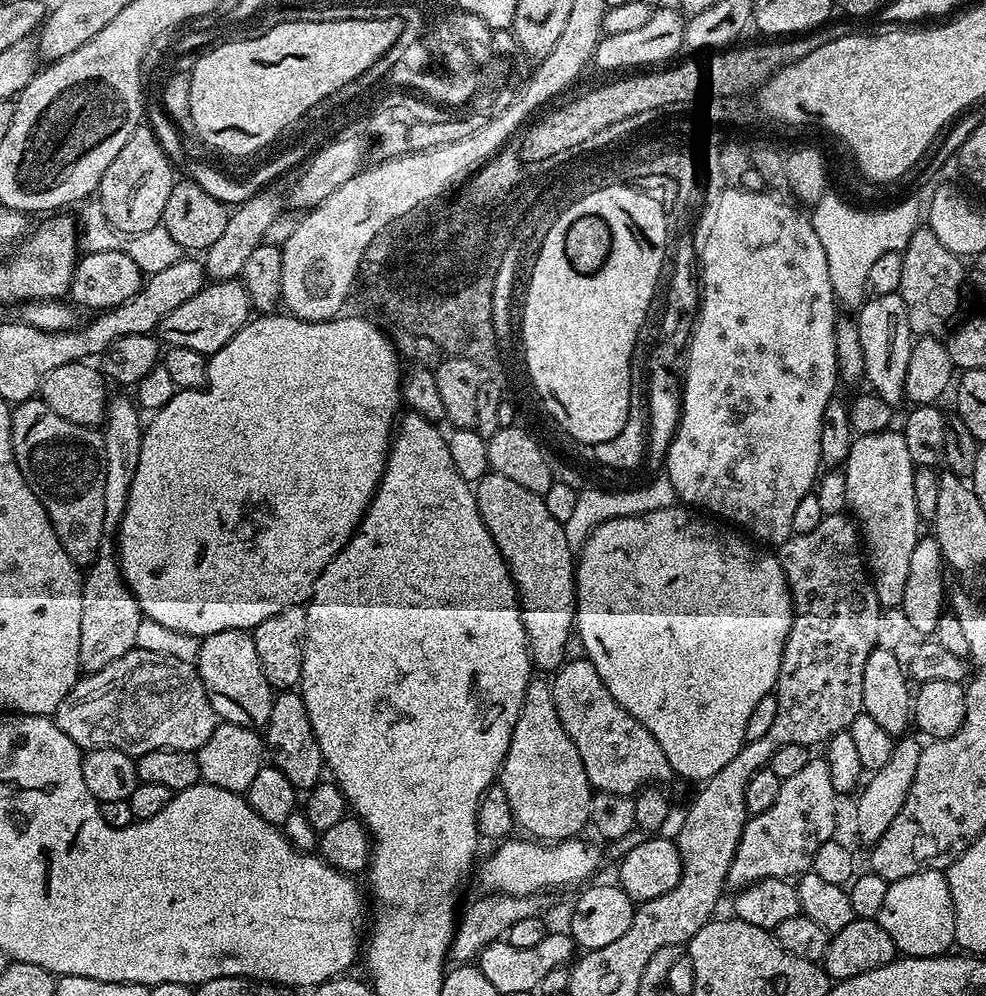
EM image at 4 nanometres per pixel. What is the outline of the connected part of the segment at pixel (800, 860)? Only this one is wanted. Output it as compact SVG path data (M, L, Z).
M810 758L802 770L780 781L774 806L770 806L770 810L762 810L762 814L757 816L749 815L734 862L730 862L727 887L739 890L762 878L787 880L809 871L818 846L837 835L836 800L838 794L830 783L827 759Z

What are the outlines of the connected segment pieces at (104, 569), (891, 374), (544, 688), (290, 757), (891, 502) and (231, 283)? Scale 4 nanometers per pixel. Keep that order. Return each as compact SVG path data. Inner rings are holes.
M101 544L99 556L92 561L83 577L80 670L84 674L102 670L102 666L110 666L114 658L122 658L122 654L136 647L136 639L140 636L142 613L134 594L128 589L128 584L120 573L120 561L114 555L113 545L111 548L110 544Z
M899 292L865 299L858 309L855 322L858 326L858 338L862 338L864 375L867 383L872 383L869 384L871 391L882 397L887 404L899 405L899 400L905 399L906 368L914 343L910 318L906 314L906 302L902 302Z
M547 679L528 681L498 782L502 790L506 790L517 825L521 829L524 827L528 831L525 833L537 841L570 840L579 837L583 833L580 831L589 827L594 789L586 778L586 766L582 766L578 746L570 742L570 734L566 734L558 718L552 685Z
M280 690L275 693L266 725L266 752L274 767L282 770L298 790L311 790L321 783L323 776L320 775L326 772L324 759L310 726L310 714L306 714L306 702L299 691Z
M889 430L865 436L856 436L850 446L848 459L842 465L846 478L846 498L851 515L858 521L862 533L866 567L875 588L875 594L883 609L897 609L905 593L907 571L910 570L911 553L922 535L922 521L918 506L914 506L914 474L916 468L906 450L903 431Z
M239 279L208 282L194 298L182 302L178 310L170 310L170 314L160 320L158 336L165 345L173 348L187 346L190 350L211 354L226 346L226 342L248 323L253 312L250 298Z

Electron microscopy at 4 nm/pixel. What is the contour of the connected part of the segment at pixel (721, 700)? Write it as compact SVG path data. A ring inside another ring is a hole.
M673 506L647 512L641 516L623 516L617 520L607 520L589 532L588 540L583 548L579 549L578 559L574 564L576 570L574 632L578 640L580 636L580 644L584 647L583 655L592 663L594 670L598 670L598 678L602 678L606 690L610 690L613 698L639 724L650 730L654 742L662 746L673 773L677 777L680 775L684 780L696 780L695 782L714 778L714 774L722 766L726 766L726 762L730 762L730 758L734 758L734 754L738 754L740 747L746 743L744 738L746 718L750 718L754 706L758 706L758 702L762 702L762 698L766 698L775 689L778 670L784 657L784 647L792 629L792 592L788 588L786 574L779 559L773 553L771 556L770 553L763 552L768 550L757 546L739 531L703 518L708 519L687 507Z

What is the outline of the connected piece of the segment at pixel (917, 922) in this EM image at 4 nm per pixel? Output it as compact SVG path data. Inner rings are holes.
M922 870L918 874L910 874L910 878L891 881L886 890L886 898L882 902L882 910L878 910L875 919L882 926L882 930L886 930L890 938L894 938L897 953L905 956L942 956L956 943L954 902L950 894L948 877L941 870Z

